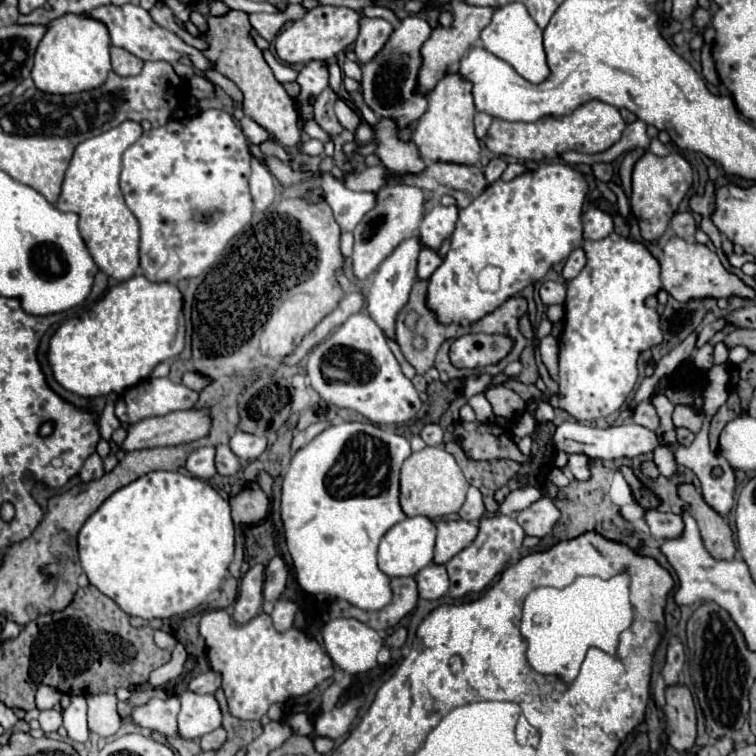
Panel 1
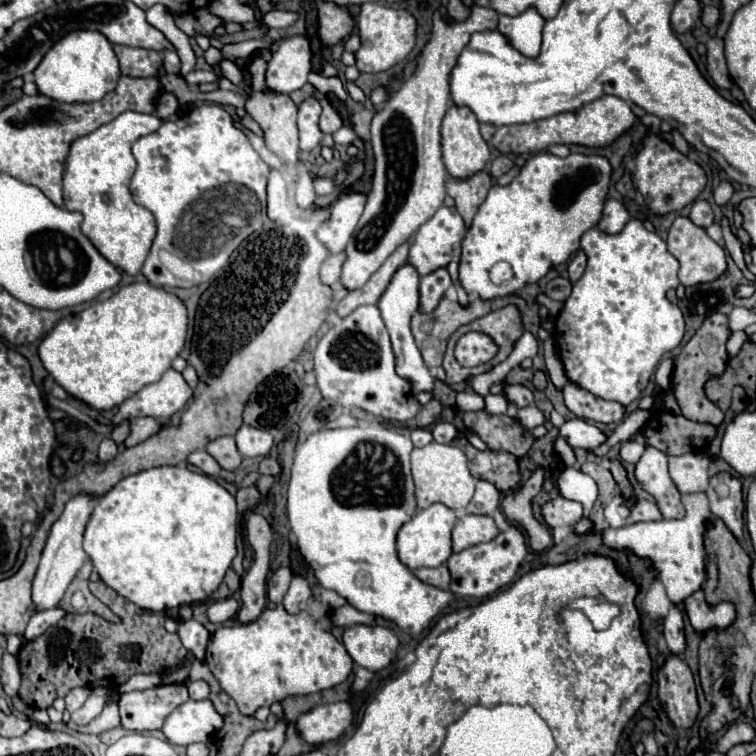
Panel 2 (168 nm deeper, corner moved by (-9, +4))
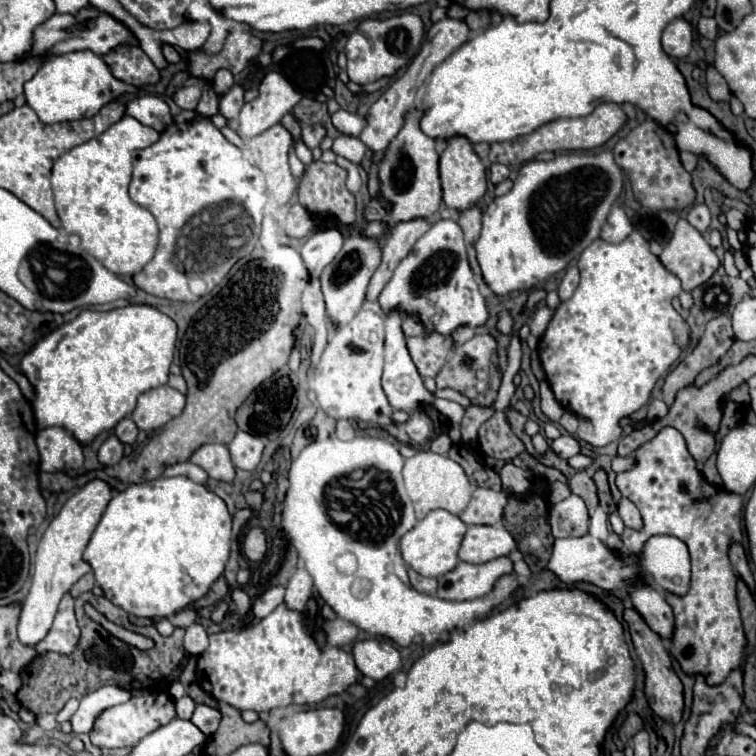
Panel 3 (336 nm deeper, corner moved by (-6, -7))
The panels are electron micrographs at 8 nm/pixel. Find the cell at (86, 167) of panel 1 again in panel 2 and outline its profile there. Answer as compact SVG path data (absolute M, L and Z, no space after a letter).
M126 111L94 133L76 139L66 159L62 183L64 207L68 211L80 211L84 215L82 233L112 265L128 275L136 275L142 269L156 235L154 215L146 207L134 203L128 189L130 179L136 171L136 159L130 149L136 139L154 133L160 125L162 121L156 115Z

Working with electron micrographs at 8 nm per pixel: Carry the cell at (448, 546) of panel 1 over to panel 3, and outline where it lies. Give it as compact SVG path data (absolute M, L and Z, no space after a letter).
M469 526L459 550L459 558L469 564L483 564L499 556L509 556L517 544L503 526Z

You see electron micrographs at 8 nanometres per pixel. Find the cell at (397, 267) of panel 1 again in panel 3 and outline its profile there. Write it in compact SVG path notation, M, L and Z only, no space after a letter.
M387 316L385 318L385 368L383 368L383 390L387 394L387 400L389 404L395 408L395 410L405 410L405 412L413 412L421 406L427 406L431 404L433 396L431 392L423 386L423 380L409 356L409 350L405 346L405 336L401 332L401 320L403 316Z

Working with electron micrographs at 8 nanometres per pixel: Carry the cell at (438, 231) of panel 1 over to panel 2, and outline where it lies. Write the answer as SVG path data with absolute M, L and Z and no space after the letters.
M440 207L430 221L416 231L416 243L410 249L408 261L420 275L432 269L446 267L450 261L460 259L460 243L466 225L454 207Z

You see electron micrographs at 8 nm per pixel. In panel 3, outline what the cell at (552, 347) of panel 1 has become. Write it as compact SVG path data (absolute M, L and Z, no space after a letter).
M541 382L541 388L539 388L539 396L541 396L541 412L551 420L551 422L557 422L563 414L563 408L561 404L555 400L551 388L547 382Z

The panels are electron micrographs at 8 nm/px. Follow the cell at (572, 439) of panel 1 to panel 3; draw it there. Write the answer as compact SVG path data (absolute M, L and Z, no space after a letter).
M563 434L563 436L559 436L553 444L551 444L551 450L559 456L559 458L571 458L571 456L575 456L575 454L579 454L579 444L577 444L577 440L571 436L571 434Z

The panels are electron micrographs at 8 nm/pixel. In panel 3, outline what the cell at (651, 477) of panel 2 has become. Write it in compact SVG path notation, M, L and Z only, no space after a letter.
M667 426L657 436L641 444L635 452L635 466L619 472L615 484L643 516L643 528L625 528L621 534L625 550L639 556L647 538L657 534L677 536L689 546L691 554L691 584L685 596L665 592L667 604L675 614L675 628L669 644L671 656L689 676L701 674L709 686L721 684L731 670L737 670L745 660L747 636L739 618L737 606L737 574L729 560L729 546L741 542L741 508L743 498L705 482L695 468L695 460L685 446L679 430Z

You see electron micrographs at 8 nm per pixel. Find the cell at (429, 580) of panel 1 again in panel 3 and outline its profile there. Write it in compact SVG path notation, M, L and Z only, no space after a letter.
M409 568L409 580L411 580L411 586L413 586L417 592L435 594L435 590L437 590L437 580L435 580L435 578L425 578L425 576L417 574L417 572L411 570L411 568Z

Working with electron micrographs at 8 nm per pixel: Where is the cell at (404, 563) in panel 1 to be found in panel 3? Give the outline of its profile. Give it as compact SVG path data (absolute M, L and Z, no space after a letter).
M441 508L431 510L423 520L417 522L417 526L411 532L407 532L401 538L403 558L421 576L429 576L429 578L443 576L445 572L453 570L459 564L457 552L459 552L459 546L463 542L465 532L467 532L467 524L459 516L455 516L447 510L441 510Z

